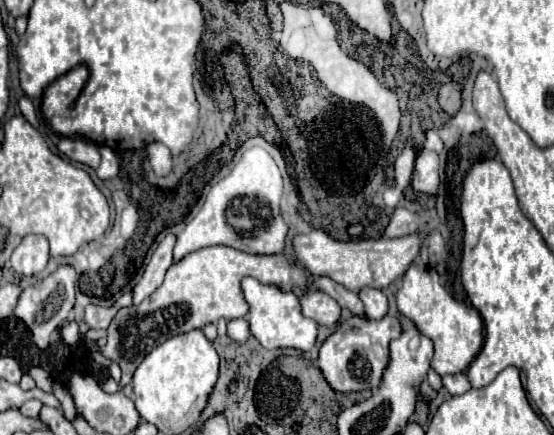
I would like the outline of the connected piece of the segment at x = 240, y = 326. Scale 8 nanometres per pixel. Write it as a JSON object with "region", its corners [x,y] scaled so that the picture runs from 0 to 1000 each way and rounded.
{"region":[[[440,729],[412,738],[412,775],[415,775],[415,779],[422,779],[422,784],[430,784],[430,789],[444,784],[444,779],[451,775],[451,761],[448,761],[448,738],[444,738]]]}

